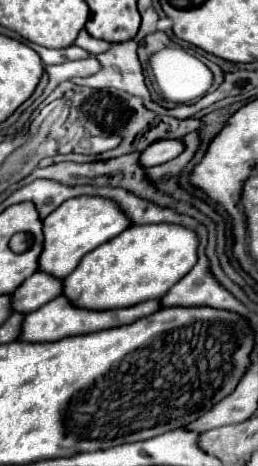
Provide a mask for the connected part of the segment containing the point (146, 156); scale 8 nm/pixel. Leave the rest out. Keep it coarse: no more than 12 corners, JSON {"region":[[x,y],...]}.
{"region":[[182,139],[152,143],[140,155],[142,167],[162,165],[184,151]]}

